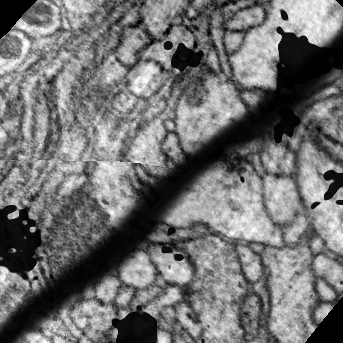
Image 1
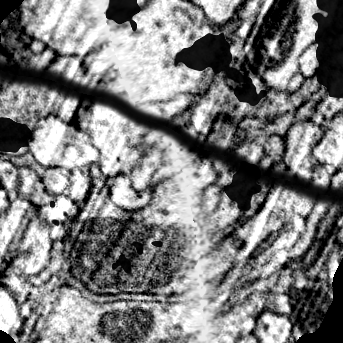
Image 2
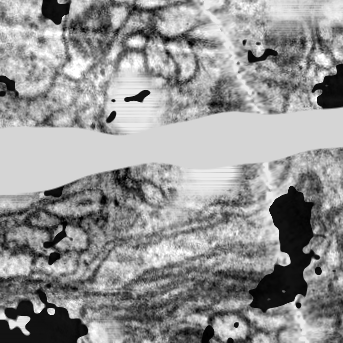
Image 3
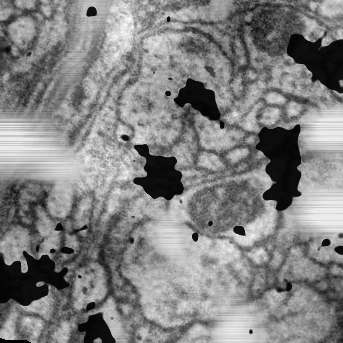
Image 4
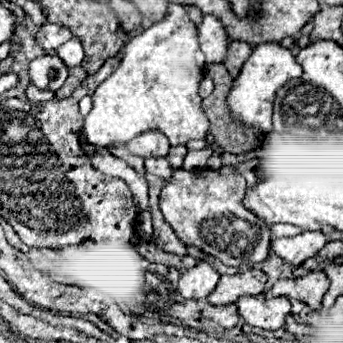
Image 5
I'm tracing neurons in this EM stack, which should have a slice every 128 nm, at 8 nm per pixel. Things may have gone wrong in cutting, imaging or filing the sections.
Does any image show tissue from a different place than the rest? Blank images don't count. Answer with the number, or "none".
none

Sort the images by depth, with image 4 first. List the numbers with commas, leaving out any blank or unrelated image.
4, 3, 2, 1, 5

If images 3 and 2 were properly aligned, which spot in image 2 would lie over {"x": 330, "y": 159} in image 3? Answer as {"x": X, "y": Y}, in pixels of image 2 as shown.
{"x": 71, "y": 330}

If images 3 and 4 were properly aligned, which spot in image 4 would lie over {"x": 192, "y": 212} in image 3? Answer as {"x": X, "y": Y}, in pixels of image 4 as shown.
{"x": 112, "y": 80}

